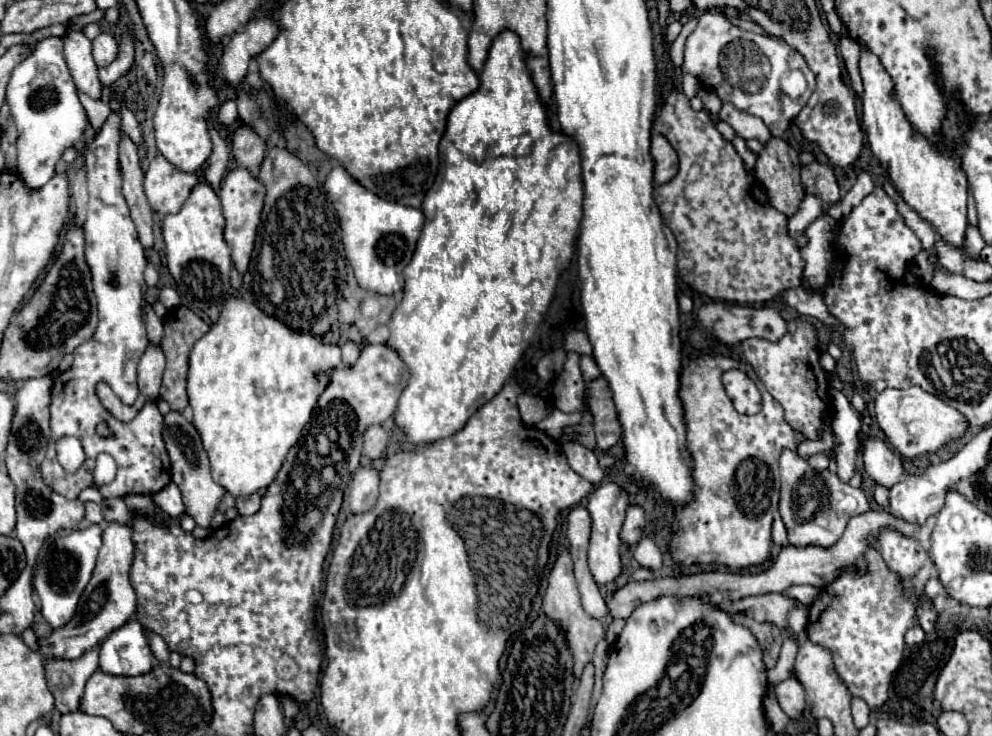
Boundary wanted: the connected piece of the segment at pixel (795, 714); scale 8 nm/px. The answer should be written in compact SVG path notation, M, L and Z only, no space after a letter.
M791 675L787 681L779 683L775 687L775 693L777 693L777 699L779 699L779 705L783 707L783 711L791 717L791 719L799 719L803 709L807 707L805 703L805 691L801 687L801 683L797 683L797 679Z

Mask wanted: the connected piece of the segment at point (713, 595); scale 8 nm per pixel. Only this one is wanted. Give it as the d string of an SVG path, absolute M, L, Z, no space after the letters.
M867 511L863 515L857 515L849 519L845 533L831 545L831 547L817 547L817 545L807 545L807 547L795 547L795 545L785 545L779 551L777 561L769 571L757 573L757 575L741 575L741 573L719 573L719 571L709 571L709 573L699 573L691 577L663 577L663 579L651 579L651 581L631 581L625 587L617 589L611 601L607 601L609 615L613 619L627 619L635 607L649 603L657 597L663 595L673 595L673 597L701 597L711 605L731 605L747 595L763 595L763 593L781 593L789 585L813 585L817 589L827 587L843 569L861 569L865 565L863 553L865 547L873 541L873 537L879 535L879 529L883 527L893 527L901 531L903 535L911 535L913 531L919 529L919 525L909 525L903 519L897 519L885 511Z

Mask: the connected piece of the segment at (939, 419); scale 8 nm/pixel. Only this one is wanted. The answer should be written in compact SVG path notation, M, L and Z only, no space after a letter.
M921 387L909 389L885 389L875 397L875 417L877 425L885 433L887 441L899 451L901 457L913 459L927 453L939 453L943 445L961 439L967 433L967 417L957 409L949 407L945 401L921 391Z

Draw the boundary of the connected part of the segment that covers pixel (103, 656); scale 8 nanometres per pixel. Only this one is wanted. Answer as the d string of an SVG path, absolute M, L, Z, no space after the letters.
M137 621L113 631L103 643L99 653L99 669L107 675L145 675L151 671L153 655Z

